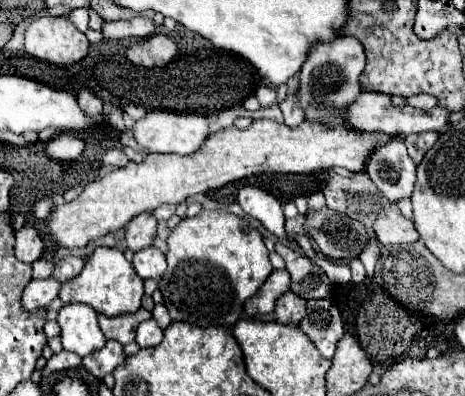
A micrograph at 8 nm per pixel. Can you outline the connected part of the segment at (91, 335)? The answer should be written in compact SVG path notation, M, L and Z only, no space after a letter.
M68 304L58 314L58 324L62 328L64 350L88 356L106 344L106 338L98 326L96 310L84 304Z

